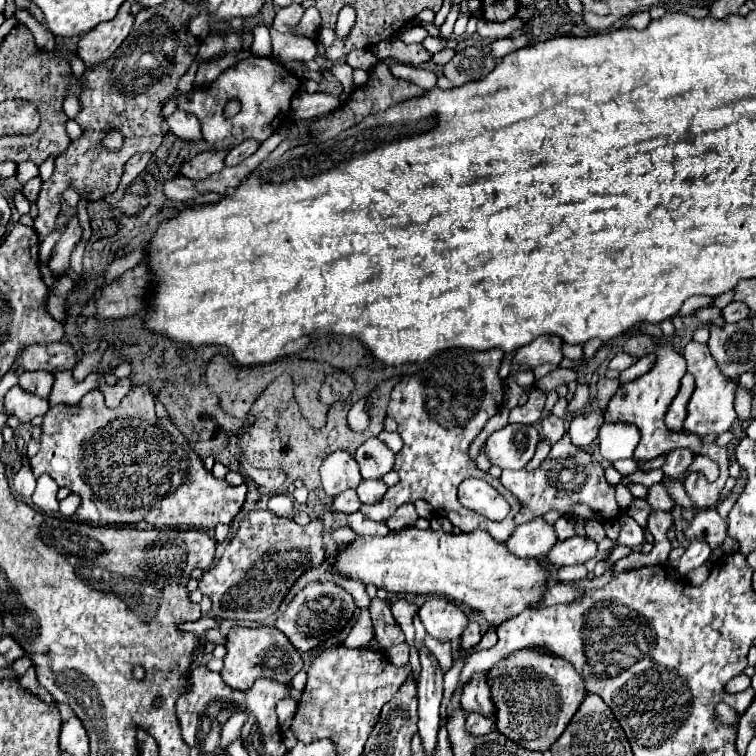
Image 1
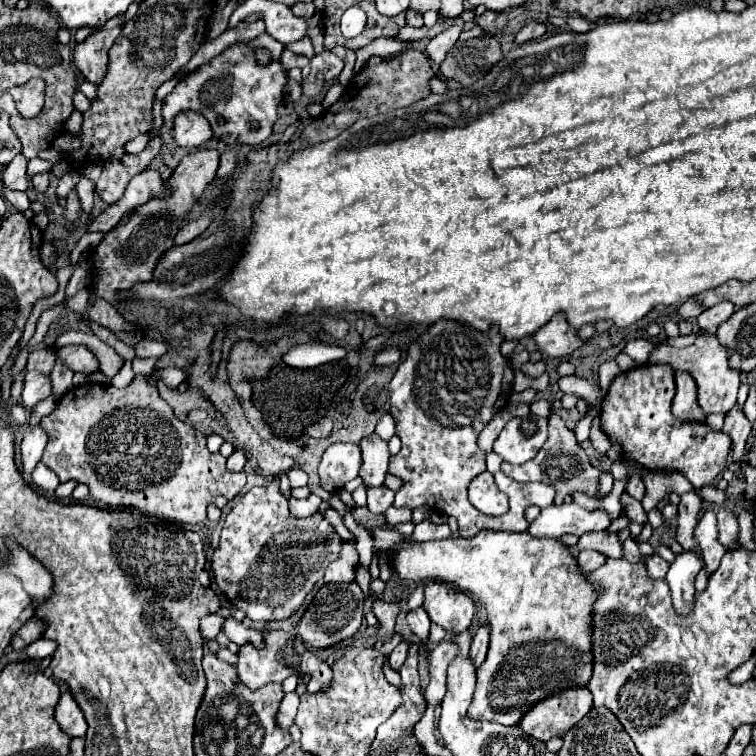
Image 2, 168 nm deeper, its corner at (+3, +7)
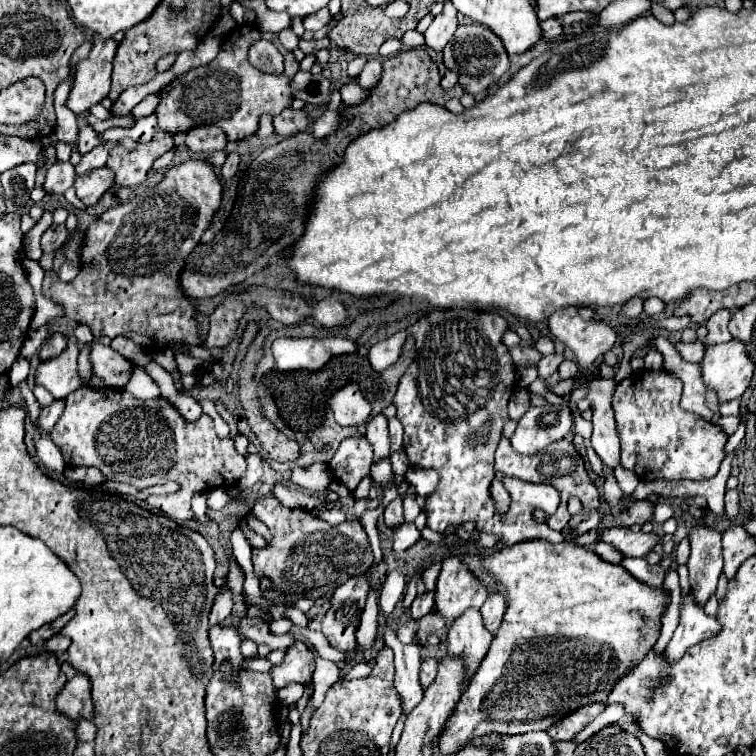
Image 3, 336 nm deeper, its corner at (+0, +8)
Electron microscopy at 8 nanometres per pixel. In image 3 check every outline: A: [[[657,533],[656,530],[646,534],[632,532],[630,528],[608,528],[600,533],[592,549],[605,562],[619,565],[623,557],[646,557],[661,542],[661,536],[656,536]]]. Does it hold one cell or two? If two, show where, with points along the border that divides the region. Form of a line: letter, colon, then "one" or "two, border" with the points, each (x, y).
A: two, border (599, 540), (601, 539), (613, 545), (623, 556)

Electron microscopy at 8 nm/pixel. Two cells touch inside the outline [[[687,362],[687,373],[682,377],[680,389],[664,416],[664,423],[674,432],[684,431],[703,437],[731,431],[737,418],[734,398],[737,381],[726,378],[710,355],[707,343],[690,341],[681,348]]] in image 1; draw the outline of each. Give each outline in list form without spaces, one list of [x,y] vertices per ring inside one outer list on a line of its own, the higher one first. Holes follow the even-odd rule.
[[[690,341],[684,344],[681,350],[687,362],[687,373],[692,374],[695,381],[694,393],[687,405],[682,431],[699,437],[731,431],[730,428],[737,418],[734,409],[737,381],[722,375],[715,358],[710,355],[707,343]]]
[[[686,373],[682,377],[680,389],[678,389],[676,397],[672,400],[664,416],[664,423],[669,430],[674,432],[682,431],[683,422],[687,413],[687,405],[694,393],[694,388],[694,377],[692,377],[692,374]]]

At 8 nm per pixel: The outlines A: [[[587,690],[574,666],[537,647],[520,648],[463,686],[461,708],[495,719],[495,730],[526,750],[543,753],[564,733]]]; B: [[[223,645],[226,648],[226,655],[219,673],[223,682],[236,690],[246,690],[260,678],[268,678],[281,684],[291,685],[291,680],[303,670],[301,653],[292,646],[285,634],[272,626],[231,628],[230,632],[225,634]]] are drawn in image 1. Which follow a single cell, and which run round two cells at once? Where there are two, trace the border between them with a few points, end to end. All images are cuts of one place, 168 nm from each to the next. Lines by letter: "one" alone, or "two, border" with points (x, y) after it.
A: two, border (487, 671), (486, 684), (490, 690), (490, 699), (494, 711), (493, 717)
B: one

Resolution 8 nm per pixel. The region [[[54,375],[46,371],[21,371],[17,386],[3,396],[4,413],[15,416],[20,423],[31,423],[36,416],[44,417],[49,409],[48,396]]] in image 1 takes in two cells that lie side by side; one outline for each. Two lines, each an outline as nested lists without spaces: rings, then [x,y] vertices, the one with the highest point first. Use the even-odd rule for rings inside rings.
[[[21,371],[17,386],[40,398],[48,399],[54,384],[54,375],[46,371]]]
[[[14,386],[3,396],[4,413],[15,416],[20,423],[31,423],[36,416],[44,417],[49,409],[48,399],[40,398],[30,391]]]

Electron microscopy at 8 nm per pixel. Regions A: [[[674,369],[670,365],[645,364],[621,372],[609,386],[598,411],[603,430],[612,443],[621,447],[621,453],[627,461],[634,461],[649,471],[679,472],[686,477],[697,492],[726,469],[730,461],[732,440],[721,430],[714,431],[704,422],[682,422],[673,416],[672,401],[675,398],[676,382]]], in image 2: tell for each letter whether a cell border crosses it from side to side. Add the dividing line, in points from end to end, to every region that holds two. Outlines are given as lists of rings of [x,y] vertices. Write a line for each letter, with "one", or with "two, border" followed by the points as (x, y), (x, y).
A: one

